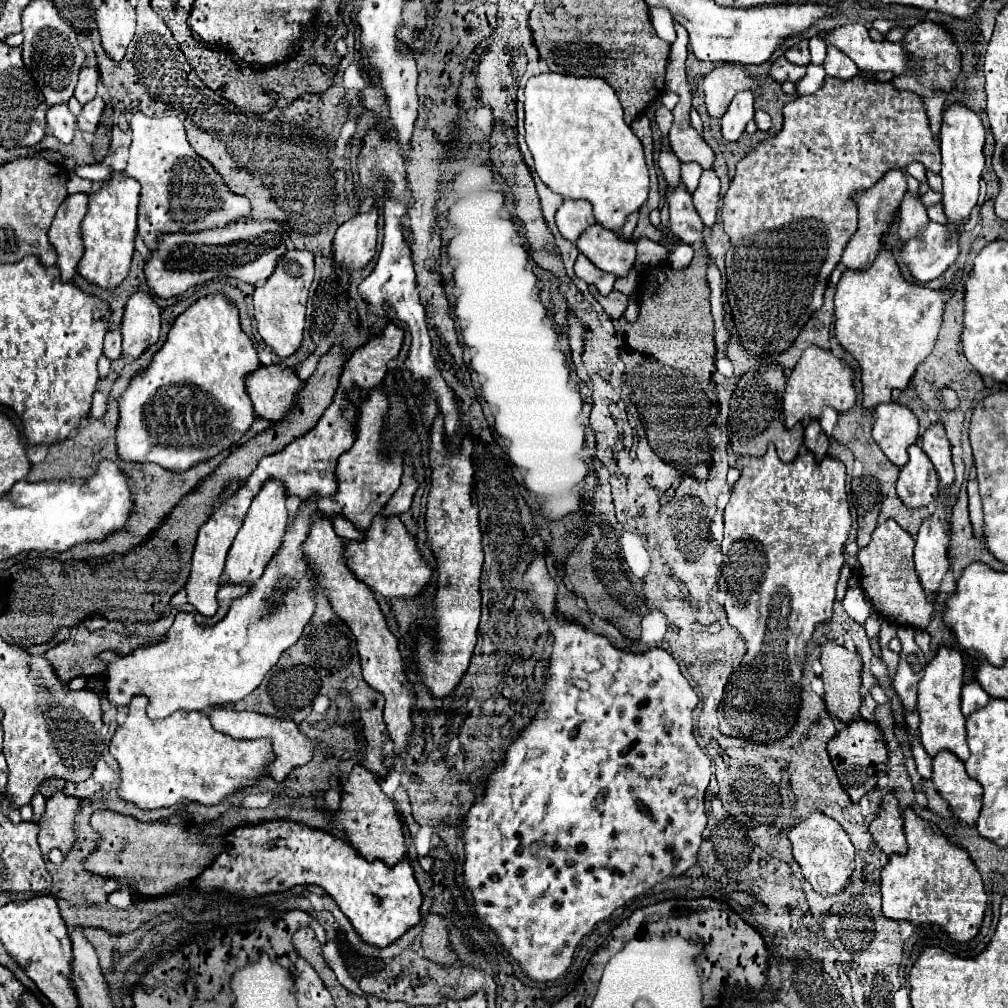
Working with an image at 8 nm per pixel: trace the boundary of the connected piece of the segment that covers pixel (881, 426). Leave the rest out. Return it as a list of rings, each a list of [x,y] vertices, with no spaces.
[[[896,402],[880,404],[876,406],[872,438],[888,460],[902,468],[908,462],[908,446],[918,438],[918,418],[908,406]]]

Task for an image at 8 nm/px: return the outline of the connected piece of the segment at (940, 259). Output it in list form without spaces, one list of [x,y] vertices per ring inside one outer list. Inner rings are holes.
[[[930,222],[924,234],[920,234],[918,238],[904,242],[904,262],[908,264],[910,274],[922,284],[934,278],[940,278],[942,272],[956,262],[958,254],[960,254],[960,236],[956,232],[950,232],[948,226],[936,224],[936,222]]]

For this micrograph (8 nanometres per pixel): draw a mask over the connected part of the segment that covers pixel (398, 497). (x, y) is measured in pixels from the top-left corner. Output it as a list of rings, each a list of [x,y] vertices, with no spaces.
[[[406,462],[406,464],[404,464],[402,486],[394,492],[394,496],[390,498],[390,502],[386,504],[386,508],[384,508],[382,514],[384,514],[384,516],[398,516],[398,514],[406,512],[406,510],[410,508],[410,504],[412,504],[412,496],[414,496],[416,488],[418,488],[418,484],[416,484],[416,480],[412,478],[412,466],[410,466],[410,462]]]

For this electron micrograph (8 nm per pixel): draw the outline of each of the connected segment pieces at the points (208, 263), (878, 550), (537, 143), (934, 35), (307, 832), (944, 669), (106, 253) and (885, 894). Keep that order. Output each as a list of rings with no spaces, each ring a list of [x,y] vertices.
[[[242,222],[204,230],[200,234],[160,236],[158,250],[152,252],[152,258],[144,266],[148,286],[160,298],[172,298],[214,278],[236,278],[248,284],[258,284],[272,274],[276,260],[286,252],[282,234],[284,228],[278,222]]]
[[[888,518],[876,526],[872,532],[872,540],[866,548],[860,550],[860,570],[862,570],[862,588],[868,600],[872,602],[874,610],[896,624],[910,624],[920,630],[928,626],[932,616],[936,614],[936,596],[930,598],[924,594],[920,578],[914,568],[912,552],[914,552],[914,538],[904,532],[898,522]]]
[[[546,72],[530,78],[524,94],[526,144],[534,156],[534,168],[540,180],[564,198],[588,200],[594,208],[596,222],[618,234],[628,216],[638,212],[648,198],[648,168],[642,142],[624,122],[624,110],[616,92],[602,78],[576,78]]]
[[[922,20],[918,22],[906,36],[904,36],[904,48],[908,48],[908,54],[914,56],[914,70],[912,76],[898,76],[892,80],[892,84],[900,90],[910,90],[922,98],[924,98],[924,106],[928,112],[928,120],[930,120],[930,128],[934,138],[940,136],[940,114],[942,114],[942,106],[946,102],[948,92],[952,90],[958,74],[960,74],[960,50],[958,50],[958,42],[952,34],[952,30],[948,30],[946,26],[938,24],[938,22],[928,22]]]
[[[288,820],[260,822],[260,824],[252,824],[252,826],[248,824],[248,826],[234,828],[232,832],[226,834],[226,844],[230,844],[232,848],[226,850],[224,854],[220,854],[212,862],[212,866],[208,866],[208,870],[204,870],[204,876],[200,880],[192,882],[194,888],[200,888],[204,892],[206,890],[224,890],[224,892],[230,892],[236,896],[254,898],[254,896],[262,896],[262,894],[270,894],[270,892],[284,892],[298,884],[308,884],[308,886],[314,884],[314,886],[324,888],[324,892],[336,900],[338,908],[348,916],[348,920],[352,922],[352,926],[360,934],[360,938],[364,942],[378,946],[378,948],[388,946],[390,942],[400,938],[408,928],[412,928],[420,922],[418,908],[422,904],[422,894],[414,880],[412,868],[406,860],[398,862],[396,866],[386,866],[382,860],[368,862],[368,860],[360,858],[348,842],[336,838],[334,834],[330,834],[326,830],[316,830],[316,828],[310,828],[304,824],[288,822]]]
[[[942,646],[936,656],[926,666],[924,678],[918,686],[918,714],[920,714],[920,734],[922,746],[930,756],[940,750],[954,752],[960,760],[968,760],[968,744],[966,744],[966,718],[960,708],[960,690],[962,690],[962,654],[952,646]]]
[[[112,170],[110,178],[100,182],[98,188],[90,192],[88,212],[80,224],[84,240],[84,256],[78,264],[78,272],[102,288],[118,286],[130,270],[136,238],[138,200],[140,200],[140,184],[118,170]]]
[[[910,806],[904,808],[902,814],[904,814],[904,832],[908,840],[908,852],[888,856],[888,862],[882,870],[882,882],[880,882],[882,914],[890,920],[910,920],[912,924],[924,924],[924,922],[940,924],[954,940],[960,940],[960,942],[972,940],[980,930],[984,910],[986,910],[986,892],[984,892],[978,868],[974,866],[966,848],[954,844],[940,830],[934,830],[930,822],[918,818]]]

